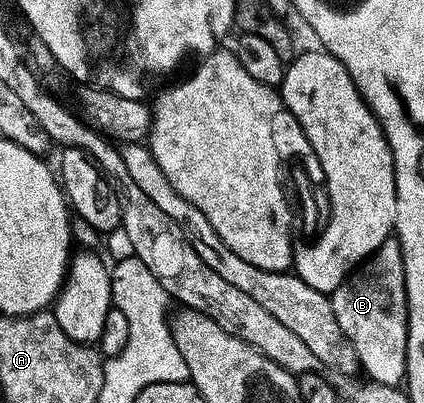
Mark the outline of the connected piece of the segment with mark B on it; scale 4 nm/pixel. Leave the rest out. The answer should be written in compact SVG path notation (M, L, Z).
M399 238L384 242L330 298L334 317L356 350L367 378L387 387L400 387L408 373L408 287Z

